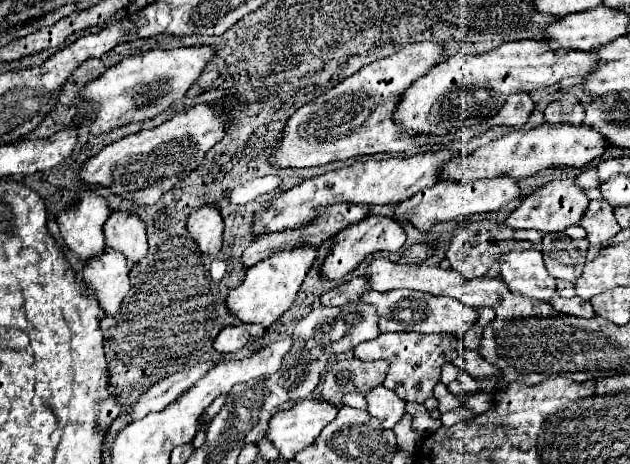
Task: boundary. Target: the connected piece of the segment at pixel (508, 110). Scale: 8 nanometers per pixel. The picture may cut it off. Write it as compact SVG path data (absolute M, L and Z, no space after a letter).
M513 94L511 98L507 98L503 110L493 120L487 120L487 124L483 126L471 128L471 134L481 134L493 126L511 126L511 128L523 126L529 120L531 110L533 110L533 100L529 98L529 94Z

